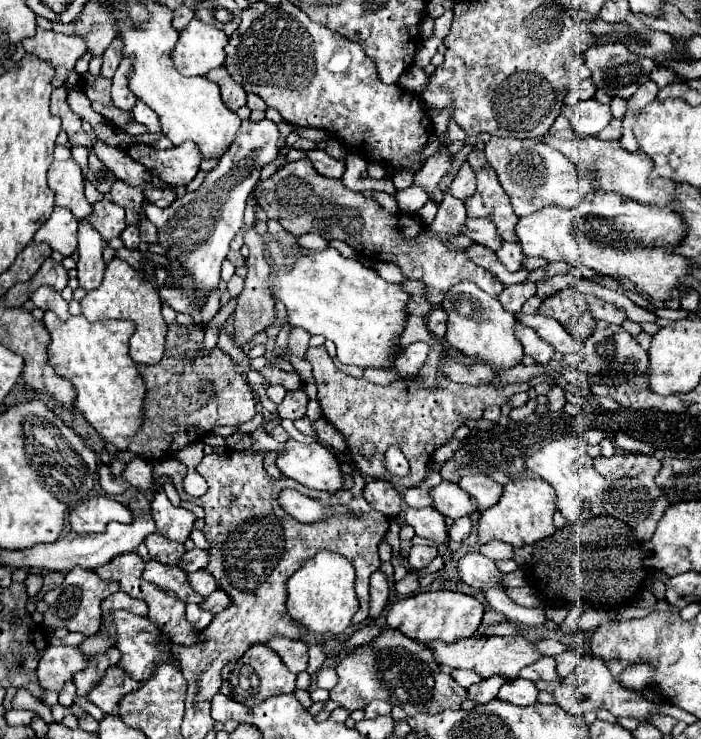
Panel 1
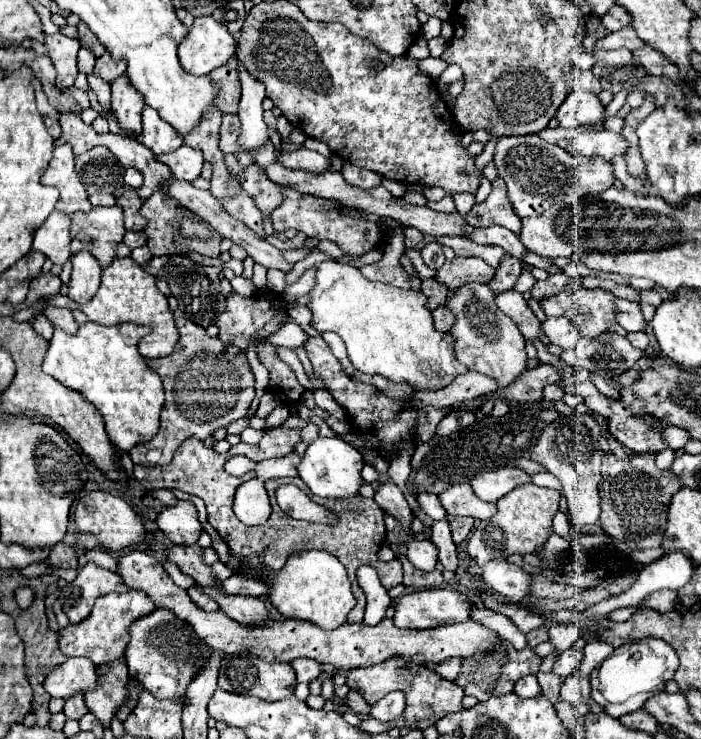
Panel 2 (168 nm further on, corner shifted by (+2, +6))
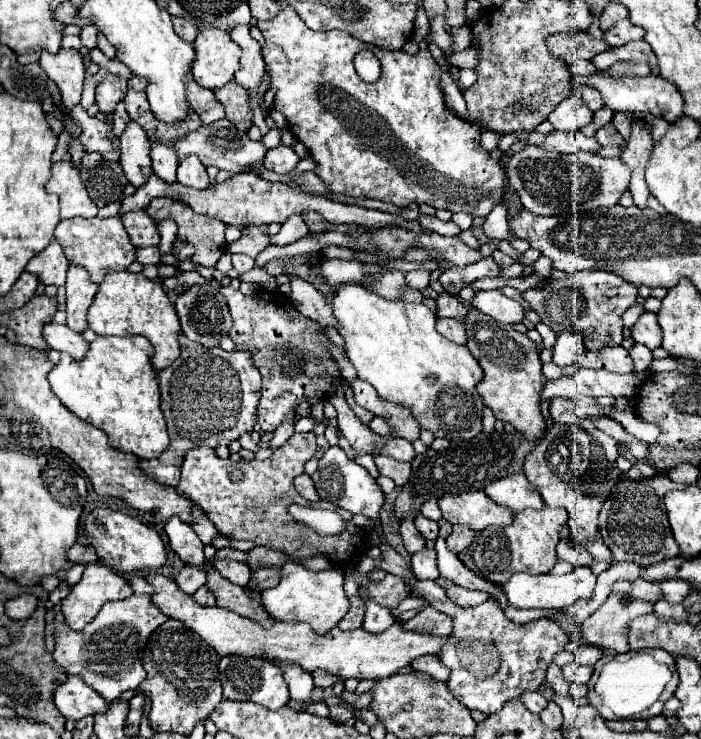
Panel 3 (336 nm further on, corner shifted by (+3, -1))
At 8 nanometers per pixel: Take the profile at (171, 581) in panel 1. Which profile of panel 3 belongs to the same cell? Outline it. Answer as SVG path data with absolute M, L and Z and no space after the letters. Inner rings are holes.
M317 669L317 671L313 671L313 681L315 681L315 687L327 689L327 687L333 687L337 681L343 681L343 679L337 679L335 675L331 675L323 669Z

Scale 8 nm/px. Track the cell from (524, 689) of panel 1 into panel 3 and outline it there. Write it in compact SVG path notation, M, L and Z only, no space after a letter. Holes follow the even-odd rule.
M525 691L521 695L521 703L531 711L531 713L541 713L547 707L547 699L539 691Z

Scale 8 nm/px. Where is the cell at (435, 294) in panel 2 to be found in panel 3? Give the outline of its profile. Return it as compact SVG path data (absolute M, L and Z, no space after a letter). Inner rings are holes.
M445 293L437 299L437 317L451 317L451 319L465 321L467 311L469 311L469 307L453 295Z

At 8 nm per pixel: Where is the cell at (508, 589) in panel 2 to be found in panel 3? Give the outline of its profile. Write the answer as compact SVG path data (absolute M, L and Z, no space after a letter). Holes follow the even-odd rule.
M575 567L573 571L565 573L565 575L529 575L529 573L515 573L509 583L501 585L509 605L517 607L517 609L567 609L573 603L577 603L579 599L589 599L593 595L595 589L595 581L597 577L591 573L589 567Z

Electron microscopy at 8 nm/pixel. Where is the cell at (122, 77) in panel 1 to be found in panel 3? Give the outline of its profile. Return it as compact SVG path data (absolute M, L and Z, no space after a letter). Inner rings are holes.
M131 121L121 137L121 167L127 181L133 187L141 187L147 183L147 175L153 173L149 167L149 139L147 133Z

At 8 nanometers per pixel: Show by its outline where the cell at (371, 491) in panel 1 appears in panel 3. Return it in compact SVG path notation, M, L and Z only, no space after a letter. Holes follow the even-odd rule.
M405 519L401 523L401 537L403 537L403 545L405 545L405 549L409 553L417 553L417 551L421 551L425 547L423 535L417 531L413 521L409 521L409 519Z

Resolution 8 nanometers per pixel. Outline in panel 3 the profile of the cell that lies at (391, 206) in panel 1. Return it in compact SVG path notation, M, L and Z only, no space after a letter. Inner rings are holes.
M283 143L275 149L269 149L265 155L265 169L275 173L287 173L295 169L297 163L299 163L299 157L295 155L295 151Z

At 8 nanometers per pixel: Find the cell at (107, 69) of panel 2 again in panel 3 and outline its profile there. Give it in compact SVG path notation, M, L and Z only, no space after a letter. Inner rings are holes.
M107 75L99 85L97 85L97 93L95 93L95 103L99 107L99 111L103 113L113 113L115 105L119 101L123 101L127 91L127 81L123 77L117 75Z

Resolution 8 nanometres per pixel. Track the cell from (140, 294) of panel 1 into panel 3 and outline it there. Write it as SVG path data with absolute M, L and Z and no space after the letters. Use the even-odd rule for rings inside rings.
M129 271L109 273L99 285L95 301L89 307L87 321L89 321L89 329L93 329L101 337L109 337L109 335L147 337L151 345L155 347L155 355L151 363L157 371L169 367L181 353L181 347L177 341L181 333L181 325L175 313L175 305L171 297L163 291L161 283L147 279L143 273L129 273Z

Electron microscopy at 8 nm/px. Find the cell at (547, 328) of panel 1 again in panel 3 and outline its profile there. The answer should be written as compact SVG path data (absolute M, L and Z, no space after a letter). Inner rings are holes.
M565 331L557 335L557 343L553 347L553 363L559 367L573 367L577 355L581 355L583 351L583 335L577 331Z

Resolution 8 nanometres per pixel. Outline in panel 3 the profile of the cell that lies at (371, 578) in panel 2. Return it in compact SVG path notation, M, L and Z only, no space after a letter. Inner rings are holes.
M367 601L367 611L365 611L365 621L363 621L363 629L369 633L377 633L377 631L385 631L393 625L393 615L389 609L377 605L375 601Z

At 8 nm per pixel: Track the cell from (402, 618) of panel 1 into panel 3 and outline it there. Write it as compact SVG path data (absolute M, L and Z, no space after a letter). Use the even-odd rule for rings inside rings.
M433 607L423 609L421 613L417 613L413 619L403 623L403 629L407 631L417 631L417 633L431 633L431 635L441 635L447 637L451 633L451 617L439 613Z

